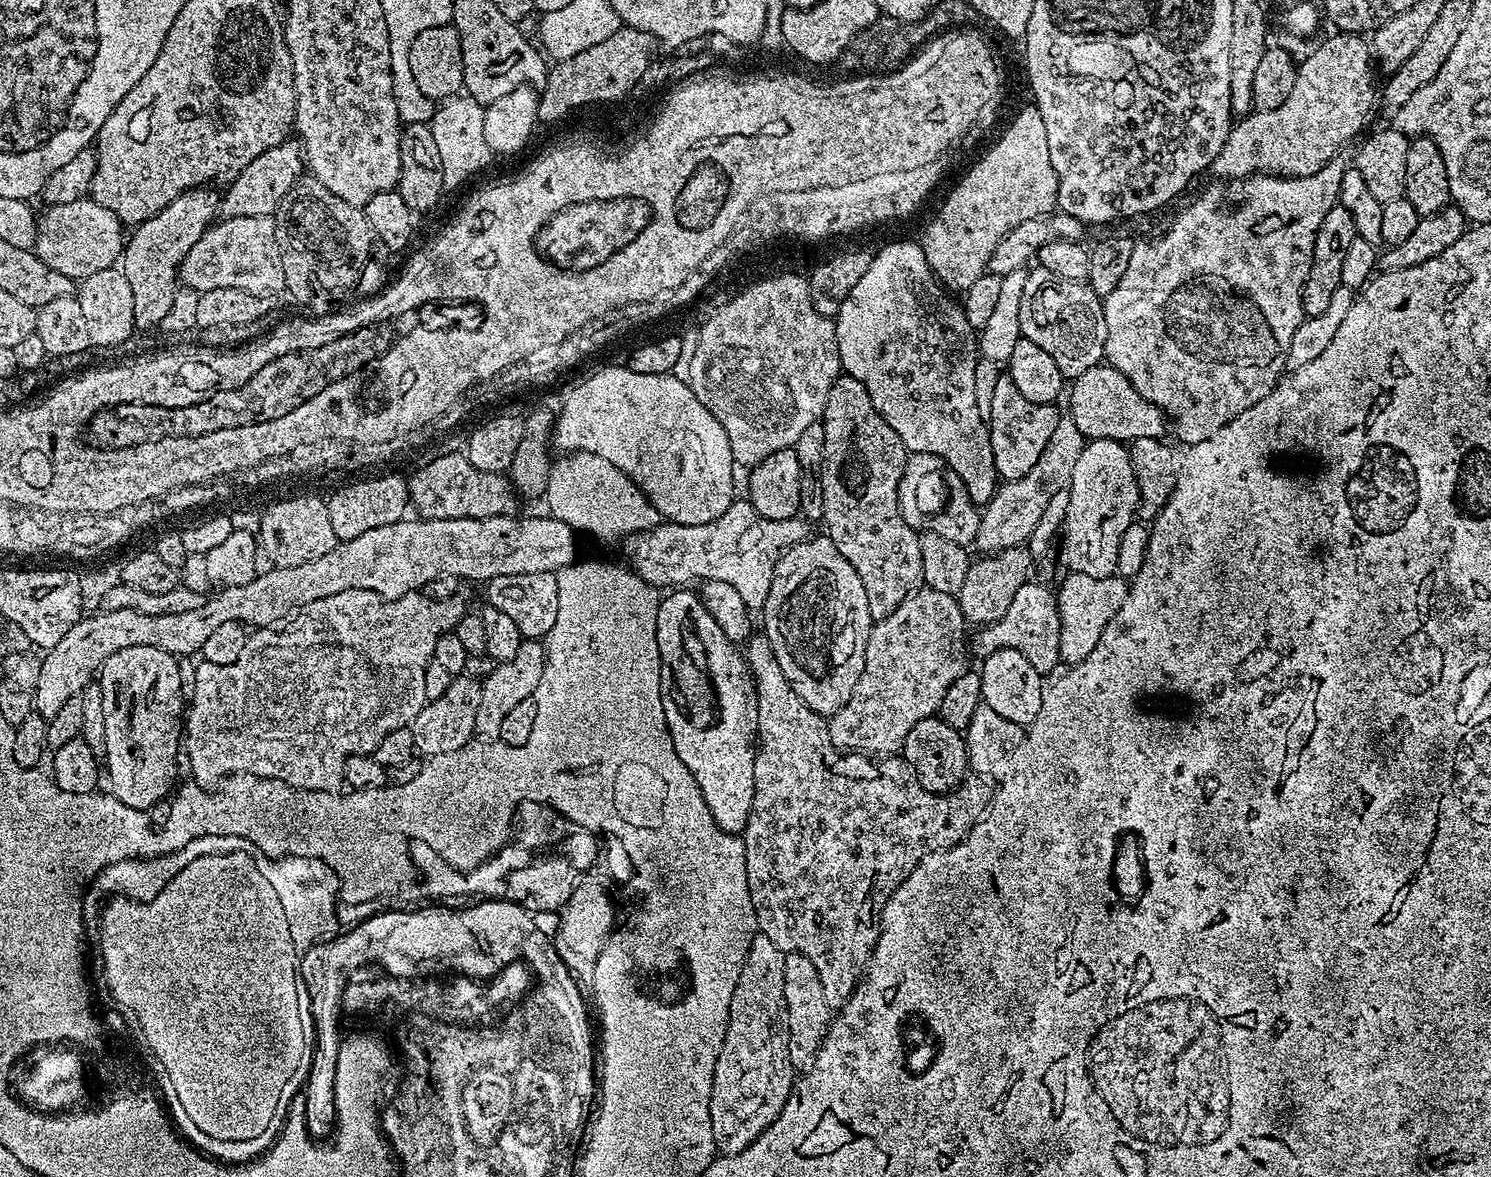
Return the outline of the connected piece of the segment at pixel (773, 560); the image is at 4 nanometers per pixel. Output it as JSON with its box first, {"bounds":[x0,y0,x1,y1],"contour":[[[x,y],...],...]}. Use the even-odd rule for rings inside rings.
{"bounds":[623,498,809,610],"contour":[[[736,498],[726,514],[714,518],[714,522],[698,525],[660,522],[654,528],[633,532],[623,544],[632,571],[657,590],[688,586],[691,580],[717,580],[734,586],[749,610],[760,610],[770,594],[770,582],[780,555],[809,535],[807,527],[809,525],[800,518],[766,518],[754,510],[747,498]]]}

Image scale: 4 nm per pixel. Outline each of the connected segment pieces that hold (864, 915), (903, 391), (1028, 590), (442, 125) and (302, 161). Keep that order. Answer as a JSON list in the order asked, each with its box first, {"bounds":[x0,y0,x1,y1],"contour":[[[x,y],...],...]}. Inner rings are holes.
[{"bounds":[742,634,993,1010],"contour":[[[753,634],[743,645],[742,655],[748,661],[748,671],[752,673],[752,678],[756,682],[756,697],[758,698],[758,747],[756,750],[756,761],[754,762],[754,802],[748,815],[748,821],[743,830],[744,849],[746,850],[746,878],[750,886],[750,898],[754,902],[756,911],[756,922],[759,931],[774,942],[780,951],[787,954],[789,952],[801,952],[803,956],[808,956],[816,961],[816,969],[822,974],[822,990],[826,990],[826,1002],[829,1008],[838,1010],[850,998],[850,994],[856,988],[857,977],[853,976],[830,976],[836,968],[832,959],[835,958],[835,948],[852,948],[855,944],[860,944],[868,936],[868,924],[877,919],[878,914],[883,913],[884,903],[888,901],[888,895],[903,882],[918,866],[920,859],[926,853],[937,848],[949,848],[959,842],[980,817],[988,811],[988,806],[992,802],[993,785],[985,777],[973,775],[970,782],[965,782],[959,788],[945,792],[932,792],[926,786],[922,786],[916,772],[909,766],[908,761],[896,754],[888,754],[883,757],[881,764],[875,764],[875,759],[869,758],[864,754],[841,754],[832,744],[832,739],[828,733],[828,720],[820,716],[790,686],[786,674],[782,674],[782,666],[778,666],[778,658],[774,658],[774,646],[770,646],[767,636],[763,634]],[[872,892],[872,904],[867,900],[867,896]]]},{"bounds":[834,240,998,506],"contour":[[[892,240],[889,244],[882,245],[880,249],[875,249],[866,274],[862,274],[862,278],[858,278],[858,286],[854,286],[854,290],[850,290],[846,302],[842,302],[840,312],[834,318],[840,367],[847,375],[858,378],[858,382],[862,382],[862,386],[866,386],[866,394],[870,394],[870,402],[874,406],[874,410],[878,410],[878,414],[882,414],[882,418],[886,418],[886,422],[890,422],[894,434],[898,434],[898,438],[902,438],[902,442],[909,453],[925,451],[940,456],[949,469],[952,467],[960,475],[959,483],[967,488],[968,493],[972,495],[972,501],[977,506],[983,506],[996,493],[998,477],[994,464],[994,450],[990,446],[986,416],[985,413],[978,410],[978,398],[974,394],[974,370],[978,359],[978,336],[970,326],[963,307],[957,301],[955,304],[947,295],[951,296],[944,285],[936,279],[936,275],[932,273],[931,266],[926,262],[924,249],[917,241],[915,244],[912,240]]]},{"bounds":[976,582,1060,674],"contour":[[[1029,582],[1014,594],[1014,602],[1010,602],[1010,610],[1002,614],[993,624],[983,625],[976,636],[976,644],[981,653],[987,654],[999,648],[1013,648],[1026,658],[1030,658],[1030,666],[1042,674],[1055,673],[1060,659],[1060,614],[1056,605],[1056,593],[1053,589],[1039,582]]]},{"bounds":[431,94,494,190],"contour":[[[457,94],[451,99],[445,99],[432,115],[431,126],[434,142],[438,145],[438,154],[442,154],[442,170],[444,171],[444,187],[452,190],[463,180],[471,178],[475,172],[480,172],[488,164],[488,159],[494,156],[492,147],[486,142],[486,122],[484,121],[485,105],[478,103],[467,94]]]},{"bounds":[218,138,306,218],"contour":[[[289,138],[283,140],[278,146],[270,146],[246,170],[242,170],[223,189],[218,209],[221,217],[227,218],[258,218],[259,216],[275,217],[276,211],[280,209],[282,198],[290,194],[290,190],[305,175],[306,156],[302,151],[299,139]]]}]

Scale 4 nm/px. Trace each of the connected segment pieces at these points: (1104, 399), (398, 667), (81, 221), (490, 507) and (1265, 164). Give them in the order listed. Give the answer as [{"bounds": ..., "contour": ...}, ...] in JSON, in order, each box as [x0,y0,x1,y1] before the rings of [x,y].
[{"bounds":[1068,366,1166,442],"contour":[[[1097,366],[1086,370],[1071,381],[1072,397],[1068,404],[1072,407],[1071,419],[1083,430],[1085,437],[1094,440],[1118,440],[1131,442],[1138,438],[1161,439],[1165,434],[1166,412],[1157,404],[1152,404],[1138,392],[1131,381],[1111,366]]]},{"bounds":[182,590,466,792],"contour":[[[342,590],[342,594],[330,594],[330,598],[318,598],[305,604],[283,626],[264,626],[253,631],[246,646],[242,646],[242,654],[238,654],[238,662],[215,664],[201,659],[196,665],[194,696],[187,703],[186,719],[182,724],[182,748],[186,756],[188,752],[188,764],[192,767],[191,779],[209,790],[215,789],[221,781],[233,774],[269,776],[272,780],[281,780],[295,788],[307,788],[309,792],[339,789],[339,784],[344,780],[344,763],[348,756],[375,753],[378,742],[382,742],[382,738],[390,734],[390,730],[411,725],[413,718],[429,703],[426,694],[426,666],[433,659],[438,638],[443,632],[455,629],[456,623],[466,611],[466,605],[460,600],[431,600],[424,595],[428,594],[411,592],[408,596],[399,596],[397,600],[388,600],[370,590]]]},{"bounds":[34,198,126,282],"contour":[[[90,198],[79,200],[78,202],[62,202],[43,209],[36,226],[36,247],[34,249],[38,258],[50,266],[50,270],[59,270],[61,274],[66,274],[74,282],[79,282],[90,278],[90,274],[98,274],[98,270],[106,270],[113,267],[121,259],[126,243],[126,228],[121,224],[120,219],[106,206],[98,206]]]},{"bounds":[408,452,518,520],"contour":[[[448,452],[445,456],[436,456],[429,464],[424,464],[408,480],[408,494],[410,504],[416,508],[425,520],[445,520],[446,518],[478,518],[485,520],[491,516],[506,516],[513,511],[512,508],[518,501],[517,493],[512,487],[511,479],[507,475],[498,472],[478,470],[468,460],[467,455],[456,452]]]},{"bounds":[1210,31,1378,180],"contour":[[[1337,31],[1332,35],[1336,36],[1326,37],[1304,61],[1299,61],[1294,90],[1290,90],[1290,98],[1286,98],[1282,106],[1265,112],[1253,111],[1233,123],[1222,150],[1212,163],[1210,172],[1211,175],[1216,175],[1213,177],[1240,180],[1243,176],[1257,174],[1309,176],[1322,170],[1322,166],[1326,166],[1331,160],[1337,159],[1341,155],[1340,151],[1365,131],[1364,119],[1371,114],[1372,103],[1378,100],[1378,84],[1376,88],[1372,81],[1373,65],[1370,63],[1369,41],[1354,32]]]}]

